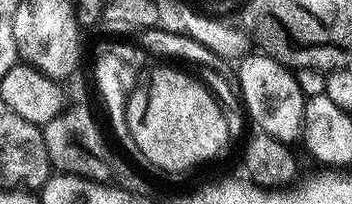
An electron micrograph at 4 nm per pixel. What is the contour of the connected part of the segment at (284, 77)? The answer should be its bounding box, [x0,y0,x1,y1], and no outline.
[239,54,305,145]

